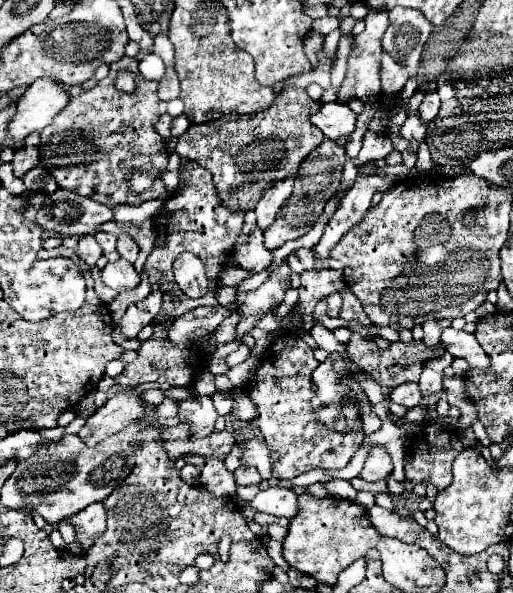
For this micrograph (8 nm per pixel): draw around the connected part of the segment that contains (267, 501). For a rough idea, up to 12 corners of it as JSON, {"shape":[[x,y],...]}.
{"shape":[[288,488],[258,492],[250,506],[258,512],[292,518],[296,494]]}

